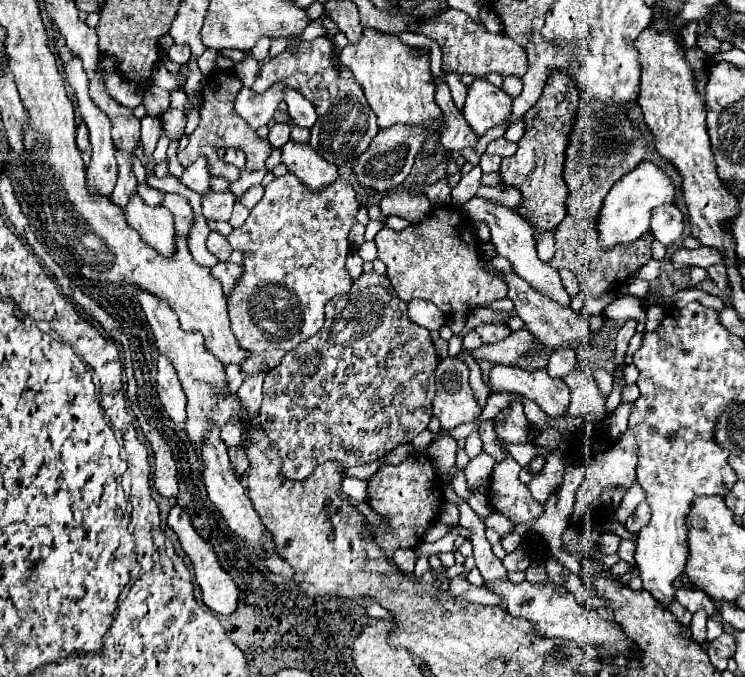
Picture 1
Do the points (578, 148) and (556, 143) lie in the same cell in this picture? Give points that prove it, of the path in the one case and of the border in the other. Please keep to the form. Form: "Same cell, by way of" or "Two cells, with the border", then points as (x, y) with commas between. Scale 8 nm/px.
Two cells, with the border (558, 225), (566, 215), (566, 198), (569, 192), (562, 174), (565, 151), (569, 144), (569, 135), (577, 115)

